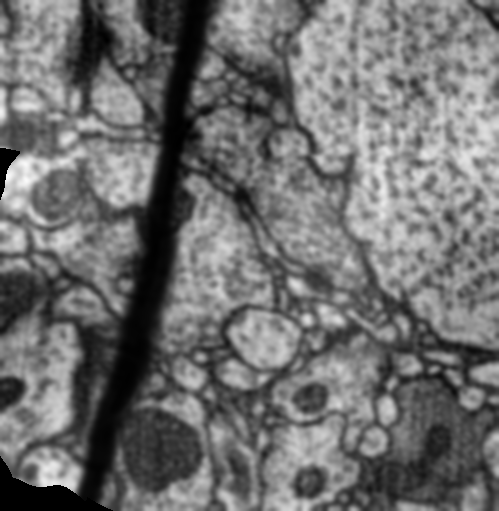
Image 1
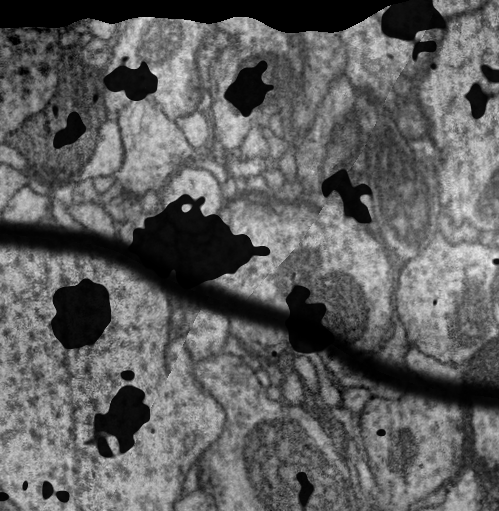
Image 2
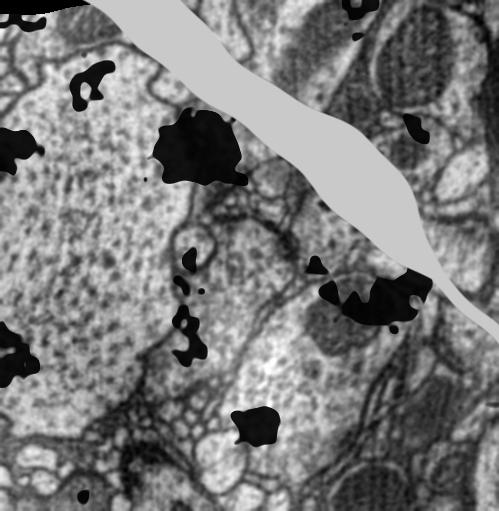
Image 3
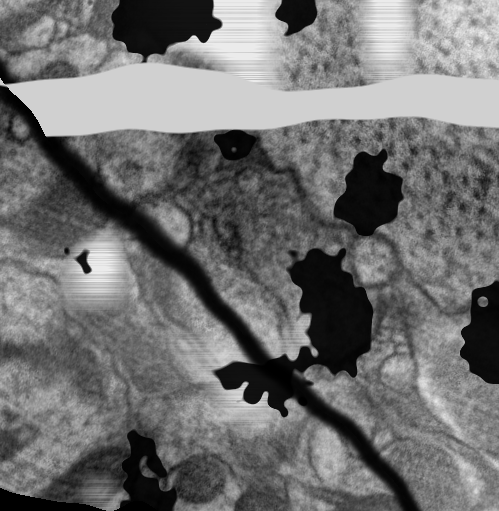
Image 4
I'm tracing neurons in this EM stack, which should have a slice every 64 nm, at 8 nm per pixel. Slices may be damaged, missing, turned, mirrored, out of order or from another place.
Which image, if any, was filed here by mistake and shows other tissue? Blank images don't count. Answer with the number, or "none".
none

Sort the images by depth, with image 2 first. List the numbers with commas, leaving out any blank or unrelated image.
2, 4, 3, 1

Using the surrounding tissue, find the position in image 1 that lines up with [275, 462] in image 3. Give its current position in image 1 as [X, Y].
[195, 332]

